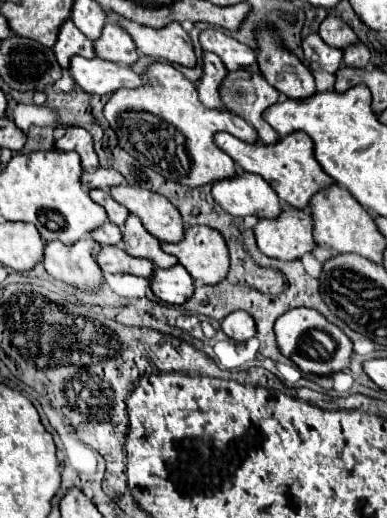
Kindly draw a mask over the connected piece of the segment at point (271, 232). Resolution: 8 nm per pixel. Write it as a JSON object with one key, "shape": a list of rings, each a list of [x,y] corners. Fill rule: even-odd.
{"shape":[[[285,206],[277,220],[259,220],[255,226],[257,246],[275,260],[299,260],[313,252],[313,216],[311,212]]]}

